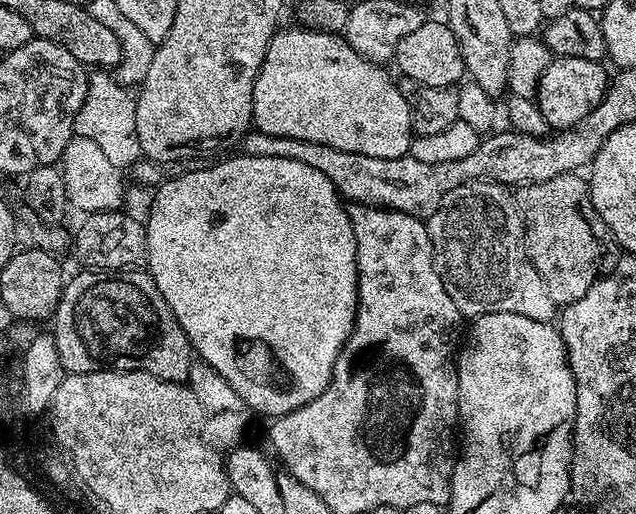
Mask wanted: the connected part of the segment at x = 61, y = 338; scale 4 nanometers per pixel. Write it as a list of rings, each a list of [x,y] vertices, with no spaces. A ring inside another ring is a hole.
[[[79,270],[74,280],[67,282],[62,289],[62,300],[54,311],[52,334],[54,344],[60,353],[63,372],[71,375],[92,373],[93,371],[143,371],[157,379],[169,383],[185,384],[192,364],[192,348],[184,329],[176,321],[172,309],[164,301],[154,278],[145,270],[132,271],[95,271]],[[70,347],[74,351],[87,351],[82,363],[76,356],[70,355]]]

